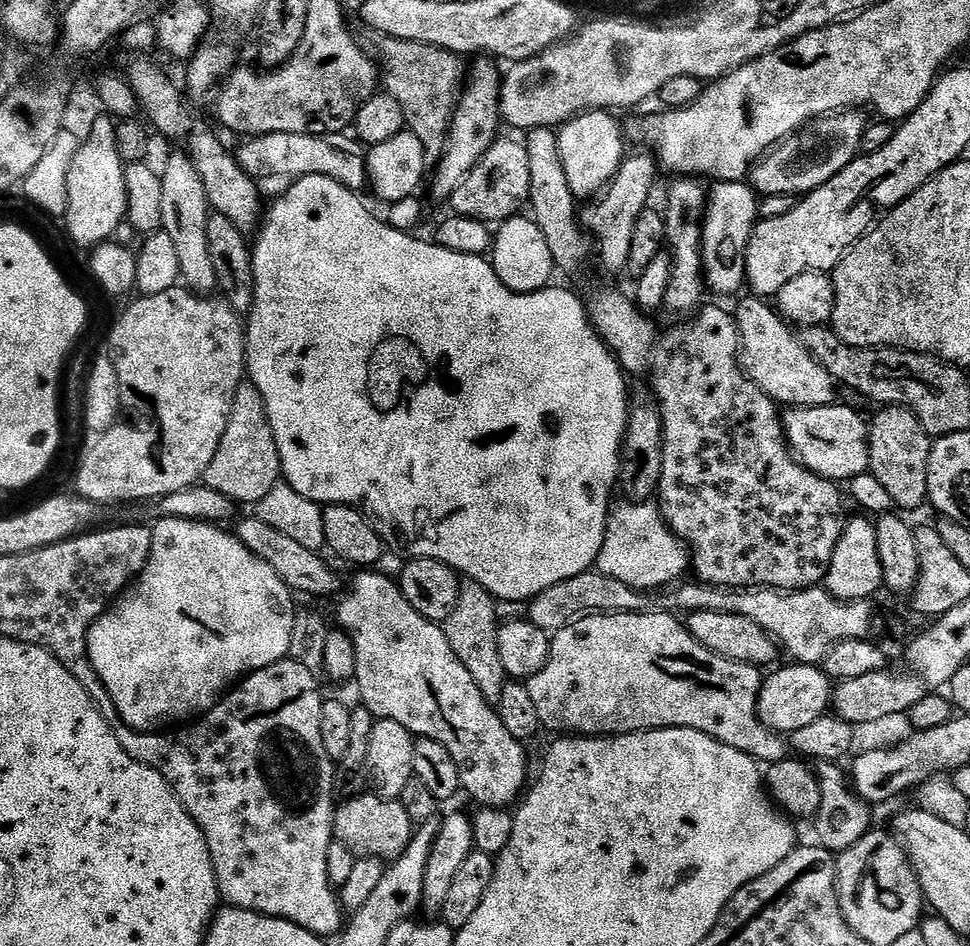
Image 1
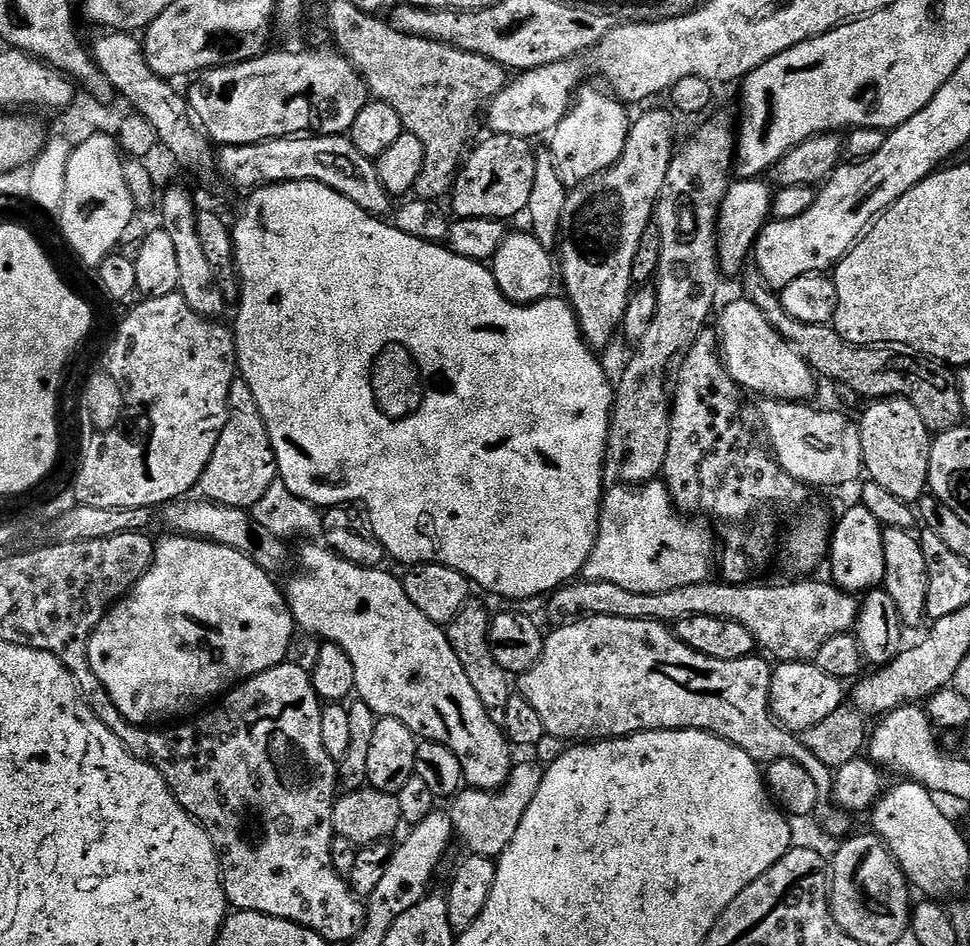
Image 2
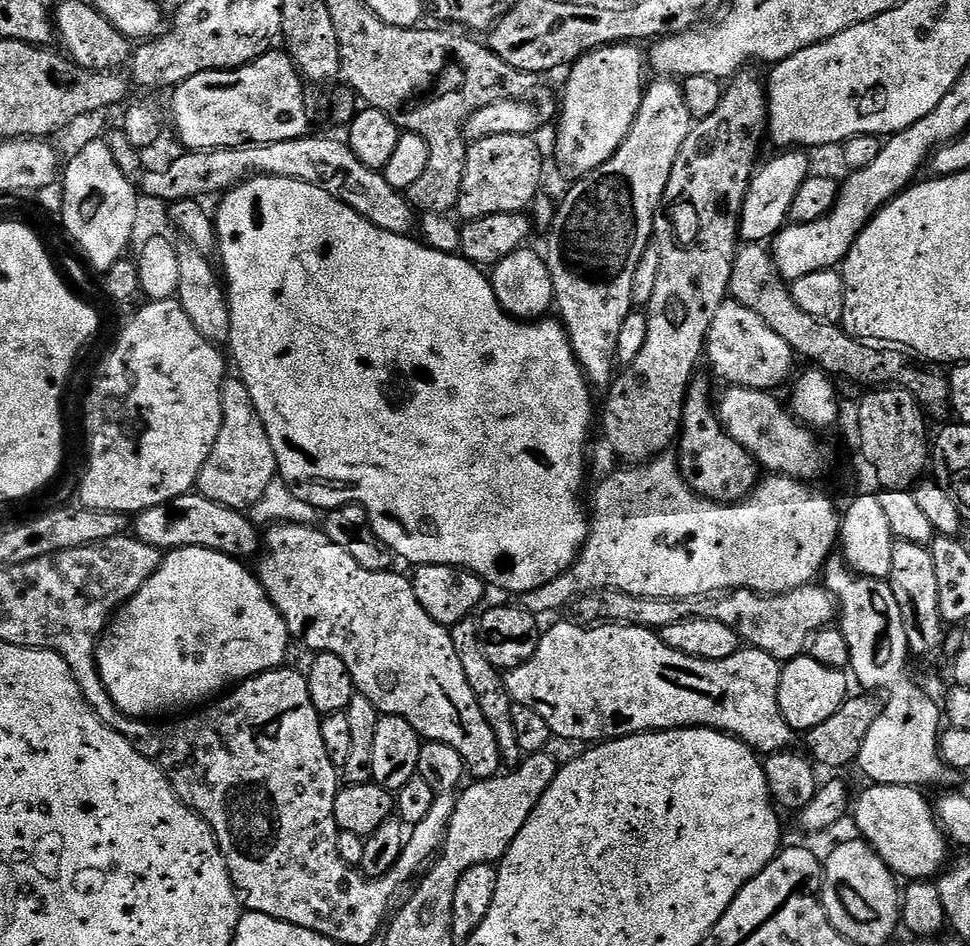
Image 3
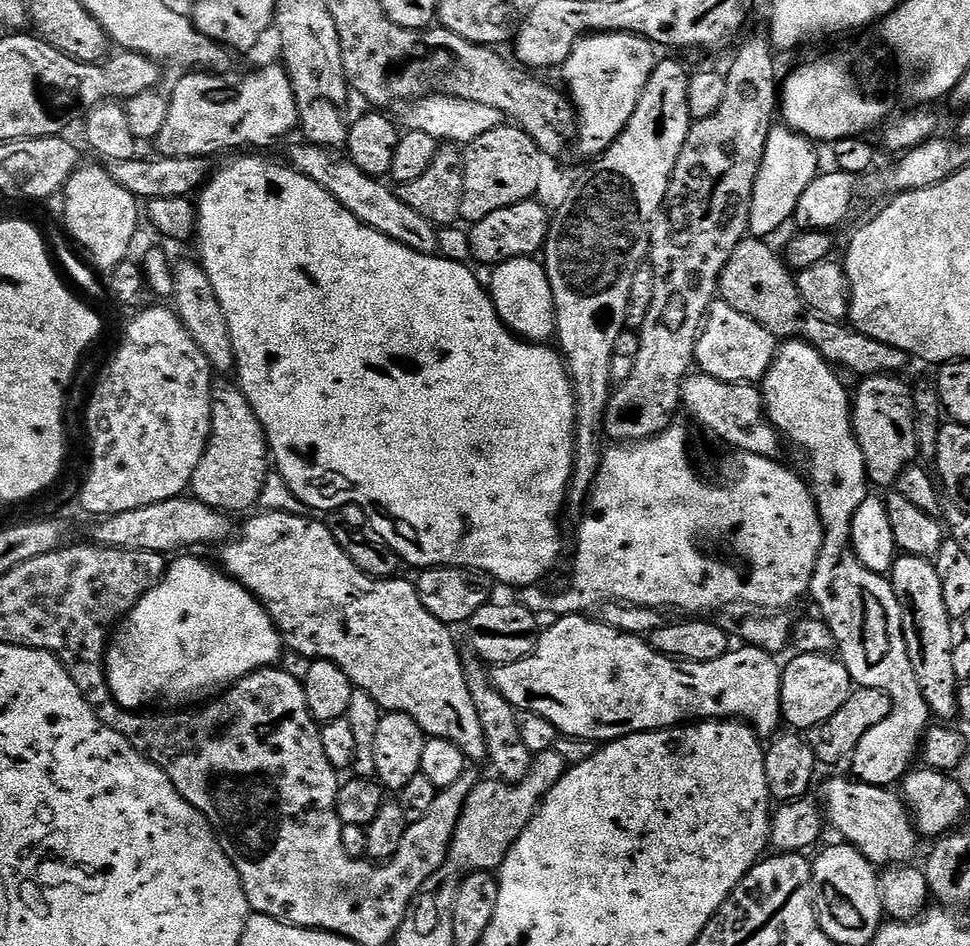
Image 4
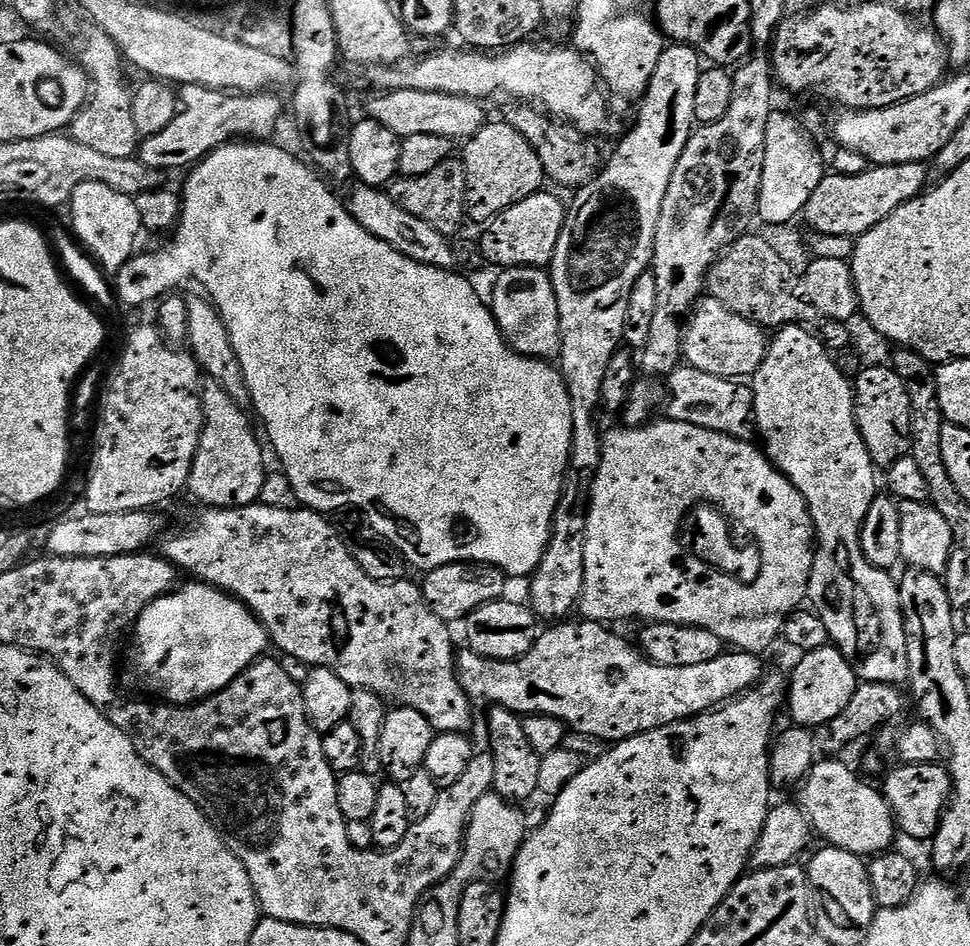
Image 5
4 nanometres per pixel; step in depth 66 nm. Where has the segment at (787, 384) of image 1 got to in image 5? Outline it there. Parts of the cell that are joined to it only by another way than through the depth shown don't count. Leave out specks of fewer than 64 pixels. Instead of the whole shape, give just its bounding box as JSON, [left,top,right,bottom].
[682,295,769,380]

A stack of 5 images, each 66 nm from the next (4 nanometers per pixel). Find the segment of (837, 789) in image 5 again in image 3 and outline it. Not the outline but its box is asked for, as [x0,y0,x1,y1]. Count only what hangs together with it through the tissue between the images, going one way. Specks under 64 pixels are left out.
[851,784,949,881]

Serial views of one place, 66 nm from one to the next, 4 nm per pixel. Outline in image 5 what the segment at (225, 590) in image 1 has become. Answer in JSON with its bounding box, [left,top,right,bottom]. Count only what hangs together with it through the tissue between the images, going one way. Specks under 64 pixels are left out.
[132,583,270,706]

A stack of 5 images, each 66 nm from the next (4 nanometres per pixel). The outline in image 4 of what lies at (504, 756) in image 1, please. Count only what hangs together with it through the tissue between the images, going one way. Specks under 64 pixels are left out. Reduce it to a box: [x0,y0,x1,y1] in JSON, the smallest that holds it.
[219,510,487,762]

